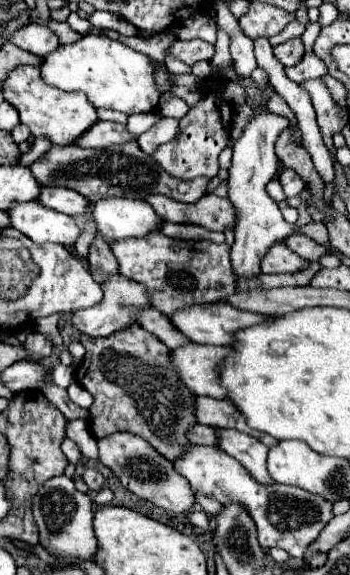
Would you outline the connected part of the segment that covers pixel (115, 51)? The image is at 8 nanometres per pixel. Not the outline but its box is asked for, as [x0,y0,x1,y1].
[40,35,160,115]

